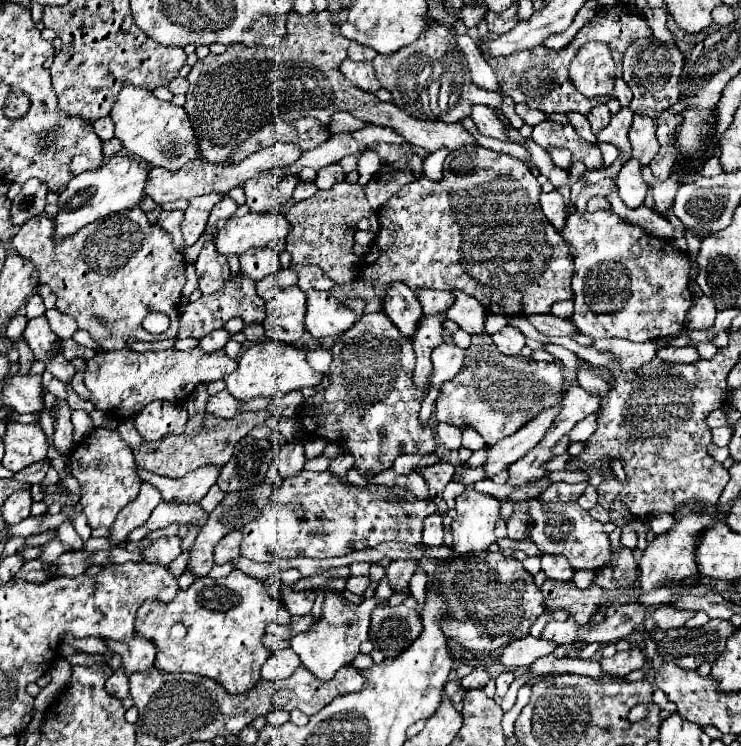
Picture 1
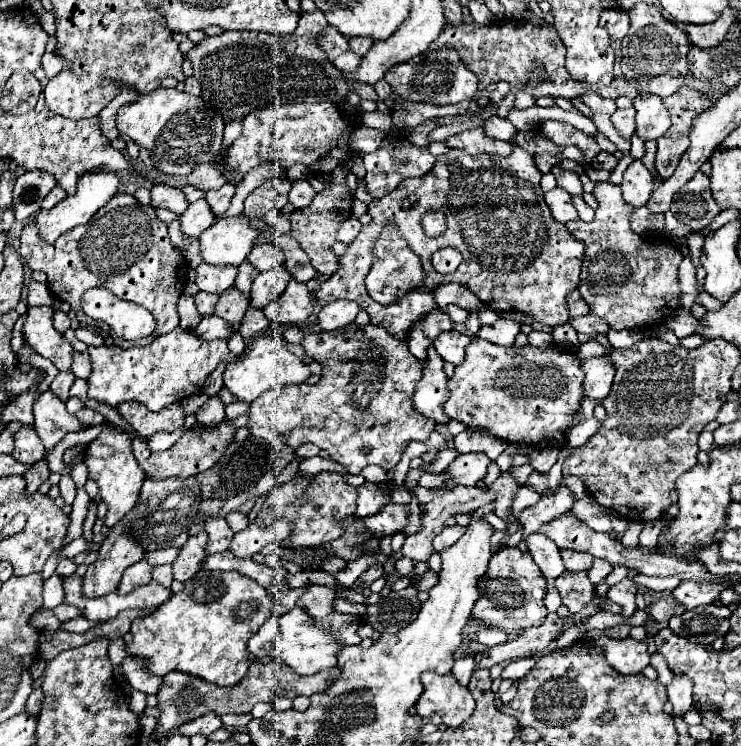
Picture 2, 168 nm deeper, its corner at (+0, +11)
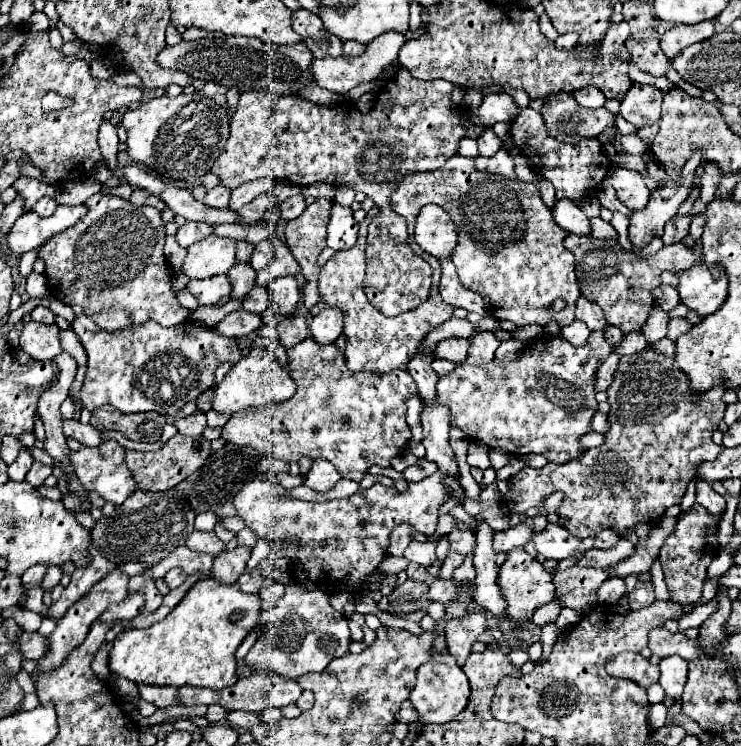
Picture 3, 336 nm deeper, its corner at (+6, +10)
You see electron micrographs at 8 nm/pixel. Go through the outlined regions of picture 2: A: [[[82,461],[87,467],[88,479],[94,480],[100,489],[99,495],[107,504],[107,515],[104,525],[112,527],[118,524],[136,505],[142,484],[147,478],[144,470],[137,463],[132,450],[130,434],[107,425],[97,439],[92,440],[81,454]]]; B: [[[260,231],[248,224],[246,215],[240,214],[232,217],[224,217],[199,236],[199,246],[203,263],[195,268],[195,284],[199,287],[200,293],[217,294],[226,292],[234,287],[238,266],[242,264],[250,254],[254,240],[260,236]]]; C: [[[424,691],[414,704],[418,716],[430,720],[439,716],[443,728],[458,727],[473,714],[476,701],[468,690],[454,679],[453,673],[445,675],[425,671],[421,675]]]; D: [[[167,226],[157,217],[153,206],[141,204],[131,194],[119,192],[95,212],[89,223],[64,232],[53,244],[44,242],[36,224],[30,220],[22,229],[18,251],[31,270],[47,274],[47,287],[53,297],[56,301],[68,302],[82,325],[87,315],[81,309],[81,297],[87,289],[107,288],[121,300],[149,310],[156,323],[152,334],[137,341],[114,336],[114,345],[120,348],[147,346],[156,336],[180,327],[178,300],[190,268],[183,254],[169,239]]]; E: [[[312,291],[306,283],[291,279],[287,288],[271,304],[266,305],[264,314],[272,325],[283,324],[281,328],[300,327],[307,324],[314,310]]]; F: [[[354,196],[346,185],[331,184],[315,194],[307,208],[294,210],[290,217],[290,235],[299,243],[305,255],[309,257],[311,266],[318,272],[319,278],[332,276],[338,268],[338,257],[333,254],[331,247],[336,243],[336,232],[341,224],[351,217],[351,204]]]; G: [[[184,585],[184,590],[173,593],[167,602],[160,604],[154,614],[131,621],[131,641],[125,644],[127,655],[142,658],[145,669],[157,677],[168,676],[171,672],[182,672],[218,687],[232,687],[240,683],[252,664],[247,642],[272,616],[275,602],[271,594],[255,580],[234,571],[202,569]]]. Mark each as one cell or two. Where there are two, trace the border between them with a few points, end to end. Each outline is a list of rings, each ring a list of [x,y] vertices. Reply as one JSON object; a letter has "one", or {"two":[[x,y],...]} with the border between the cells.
{"A":"one","B":{"two":[[203,263],[222,266],[234,265],[237,267]]},"C":"one","D":"one","E":"one","F":"one","G":"one"}

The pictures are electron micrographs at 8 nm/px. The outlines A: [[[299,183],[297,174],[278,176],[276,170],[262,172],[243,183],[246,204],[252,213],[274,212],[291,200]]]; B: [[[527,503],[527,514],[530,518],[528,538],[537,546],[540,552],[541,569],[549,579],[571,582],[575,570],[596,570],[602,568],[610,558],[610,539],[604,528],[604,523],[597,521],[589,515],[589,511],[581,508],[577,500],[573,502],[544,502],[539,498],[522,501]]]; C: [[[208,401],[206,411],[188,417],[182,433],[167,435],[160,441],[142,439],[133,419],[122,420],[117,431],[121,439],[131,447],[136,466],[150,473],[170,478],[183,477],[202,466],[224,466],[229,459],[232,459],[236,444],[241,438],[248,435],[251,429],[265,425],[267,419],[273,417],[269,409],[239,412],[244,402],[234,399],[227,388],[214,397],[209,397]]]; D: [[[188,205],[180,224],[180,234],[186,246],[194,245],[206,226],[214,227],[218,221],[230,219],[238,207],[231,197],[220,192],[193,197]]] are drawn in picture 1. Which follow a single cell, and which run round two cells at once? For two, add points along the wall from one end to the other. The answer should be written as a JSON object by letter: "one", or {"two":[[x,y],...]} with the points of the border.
{"A":"one","B":{"two":[[541,555],[543,553],[561,555],[574,570]]},"C":{"two":[[206,412],[223,418],[231,418],[239,413]]},"D":{"two":[[227,195],[212,208],[207,217],[207,225]]}}

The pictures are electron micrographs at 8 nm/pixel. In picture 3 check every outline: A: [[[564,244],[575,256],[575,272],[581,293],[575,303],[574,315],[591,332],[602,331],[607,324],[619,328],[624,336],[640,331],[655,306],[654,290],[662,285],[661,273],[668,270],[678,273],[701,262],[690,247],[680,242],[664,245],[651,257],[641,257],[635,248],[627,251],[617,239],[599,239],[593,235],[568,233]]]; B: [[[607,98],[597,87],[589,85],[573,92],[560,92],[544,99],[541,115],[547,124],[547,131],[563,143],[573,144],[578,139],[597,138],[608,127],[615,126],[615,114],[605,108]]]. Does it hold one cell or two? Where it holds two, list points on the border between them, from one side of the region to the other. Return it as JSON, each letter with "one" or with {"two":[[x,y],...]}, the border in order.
{"A":{"two":[[581,296],[595,303],[602,310],[603,316],[608,323]]},"B":{"two":[[572,92],[574,99],[583,106],[604,106]]}}

